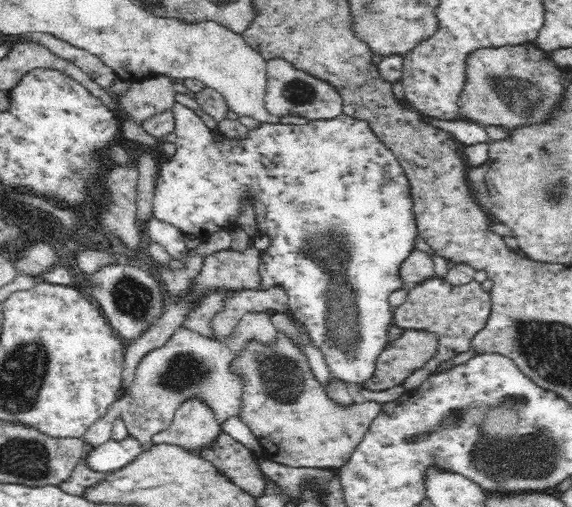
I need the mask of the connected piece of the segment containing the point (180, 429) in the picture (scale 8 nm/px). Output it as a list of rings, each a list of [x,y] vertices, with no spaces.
[[[190,398],[184,400],[184,403],[176,408],[172,423],[166,430],[151,436],[151,444],[174,443],[195,452],[209,445],[220,432],[219,419],[212,406],[207,404],[207,400],[204,398]]]

